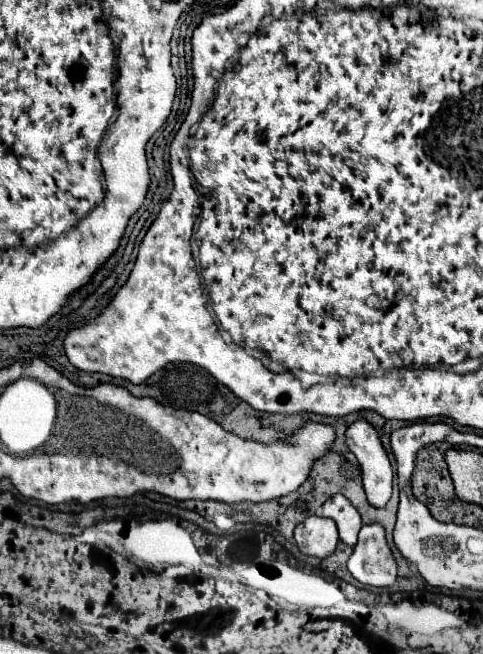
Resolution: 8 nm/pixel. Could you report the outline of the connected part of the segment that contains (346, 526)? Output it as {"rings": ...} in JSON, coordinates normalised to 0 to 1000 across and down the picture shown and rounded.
{"rings":[[[712,757],[683,760],[683,763],[667,772],[667,787],[696,797],[704,827],[712,827],[712,830],[725,833],[725,836],[737,833],[737,827],[741,827],[741,812],[745,812],[745,806],[749,806],[749,794],[745,794],[745,784],[737,781],[737,775],[733,775]]]}

